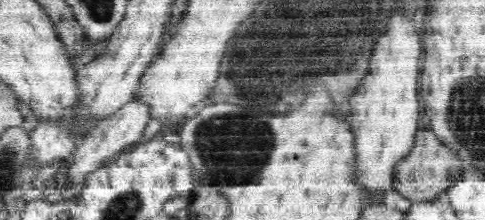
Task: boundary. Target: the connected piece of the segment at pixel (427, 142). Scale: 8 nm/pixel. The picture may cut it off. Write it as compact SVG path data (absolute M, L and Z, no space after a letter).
M422 127L420 130L411 154L398 166L395 191L411 202L435 201L461 180L461 171L466 165L431 130Z

